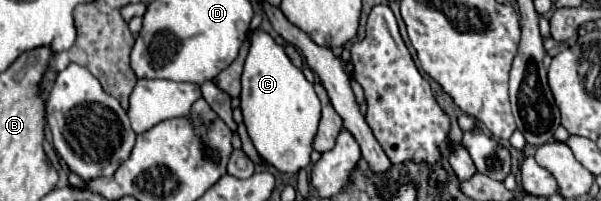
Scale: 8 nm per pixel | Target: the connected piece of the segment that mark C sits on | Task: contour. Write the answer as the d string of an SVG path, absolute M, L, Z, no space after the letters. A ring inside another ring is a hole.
M261 30L249 34L251 48L243 70L241 110L247 132L259 156L281 172L297 174L309 164L313 152L313 138L321 118L321 102L313 90L313 84L303 72L293 66L283 46Z

